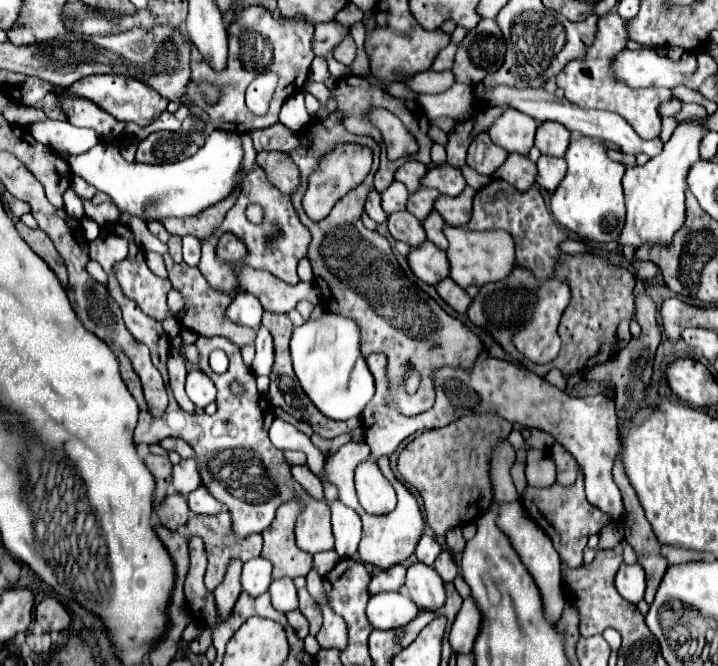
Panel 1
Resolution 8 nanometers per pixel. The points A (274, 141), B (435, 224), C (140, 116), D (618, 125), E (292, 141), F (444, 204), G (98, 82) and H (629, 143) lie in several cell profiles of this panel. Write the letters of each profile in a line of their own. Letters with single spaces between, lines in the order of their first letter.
A E
B
C G
D H
F

